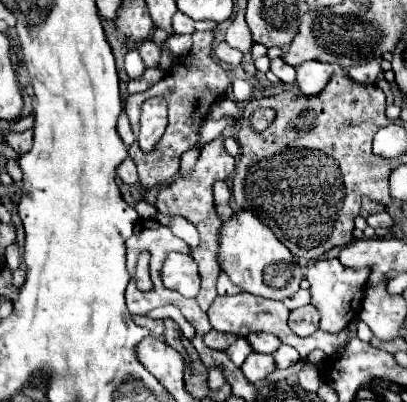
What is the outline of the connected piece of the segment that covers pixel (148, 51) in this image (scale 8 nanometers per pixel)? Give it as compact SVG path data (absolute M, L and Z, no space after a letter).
M151 39L143 41L137 49L139 49L139 53L141 53L141 57L143 57L143 61L145 61L145 65L147 65L147 67L157 67L157 65L159 65L161 49L159 49Z

